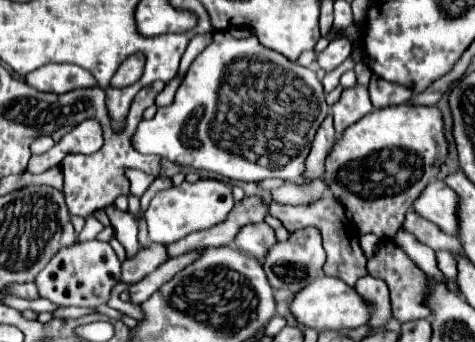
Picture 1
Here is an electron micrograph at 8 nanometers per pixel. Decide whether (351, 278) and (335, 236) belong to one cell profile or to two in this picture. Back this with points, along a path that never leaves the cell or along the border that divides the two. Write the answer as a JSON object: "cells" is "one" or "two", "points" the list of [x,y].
{"cells":"one","points":[[344,251]]}

